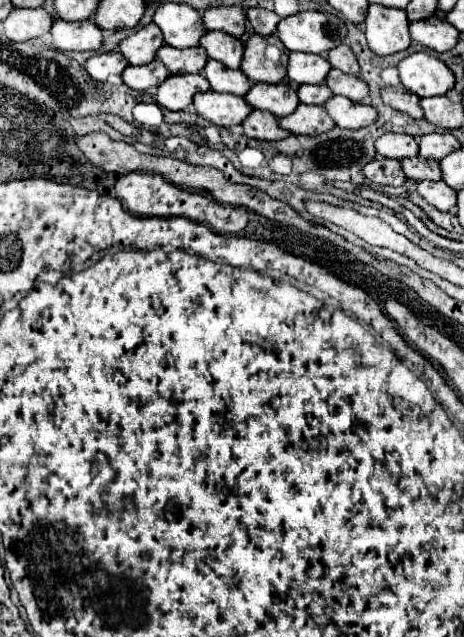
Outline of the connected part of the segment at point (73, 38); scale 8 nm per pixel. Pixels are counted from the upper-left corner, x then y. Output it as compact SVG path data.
M56 19L50 29L50 43L58 51L96 51L102 45L102 31L92 21L68 23L68 21Z

